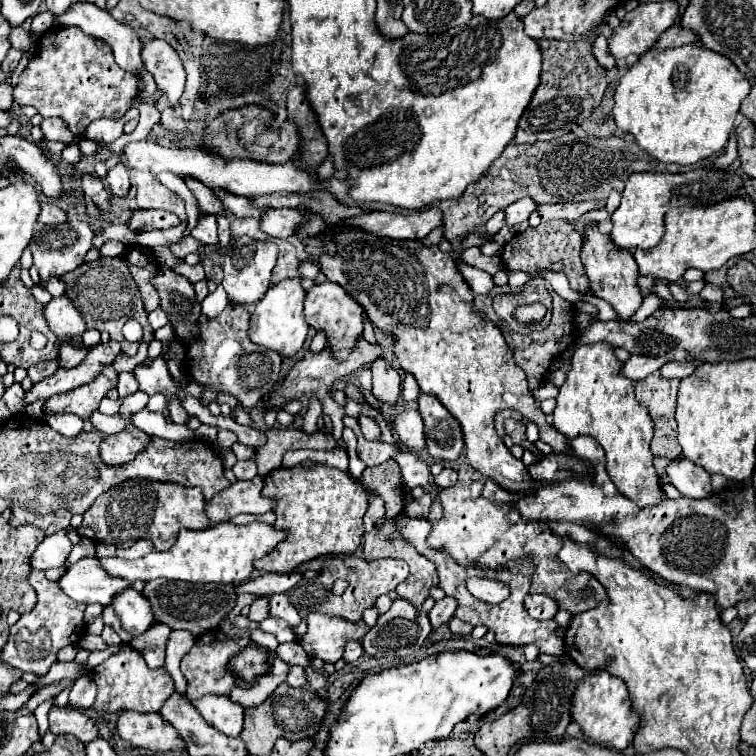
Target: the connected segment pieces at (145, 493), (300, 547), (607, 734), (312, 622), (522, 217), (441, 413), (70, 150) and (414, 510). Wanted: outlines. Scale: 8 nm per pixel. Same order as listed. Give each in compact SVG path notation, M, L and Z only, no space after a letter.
M127 479L111 491L105 491L91 509L85 511L83 523L77 527L81 537L91 541L105 541L117 547L131 547L139 539L149 539L155 551L169 551L177 541L181 529L205 529L209 519L205 515L205 499L199 487L183 487L179 483L159 483L147 479Z
M325 465L275 469L265 477L263 497L273 497L277 515L275 527L289 527L289 535L279 547L255 561L257 571L289 573L301 563L321 555L349 555L353 553L364 535L363 515L367 511L367 491L355 483L351 475Z
M607 671L589 673L579 681L579 685L573 691L573 703L571 703L571 719L579 723L581 731L595 743L625 751L635 737L635 731L639 729L639 715L633 709L629 689L623 679L609 675Z
M311 613L307 623L309 629L303 637L299 637L299 643L311 657L317 655L327 663L339 661L343 657L345 643L351 639L359 641L369 631L365 621L351 623L347 619L321 613Z
M523 197L515 203L511 203L507 209L505 209L505 215L507 215L507 225L515 225L515 223L521 223L521 221L527 221L529 215L537 209L537 203L529 197Z
M433 395L419 397L419 413L425 421L427 453L437 461L455 461L463 455L463 431L459 421Z
M71 143L61 153L61 161L73 164L80 160L80 149L77 144Z
M426 493L420 499L414 499L405 507L407 516L410 518L424 518L426 519L431 511L433 498L429 493Z

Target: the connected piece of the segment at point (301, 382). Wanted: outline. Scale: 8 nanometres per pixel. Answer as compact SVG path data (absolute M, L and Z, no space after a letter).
M359 339L359 347L351 353L351 359L347 359L347 363L335 363L335 359L331 359L331 351L327 351L327 349L323 349L323 351L317 353L317 355L311 353L311 351L307 351L305 357L291 367L291 373L283 379L283 385L269 395L269 399L265 401L265 407L263 407L263 409L265 409L265 411L269 411L269 409L281 409L285 403L289 403L289 401L293 401L293 399L299 399L299 397L315 397L315 399L319 399L319 403L321 403L321 407L323 407L323 413L327 413L327 415L331 417L331 421L333 421L333 433L335 433L337 439L341 437L341 431L343 431L343 427L345 427L345 425L343 425L343 417L345 417L345 415L359 417L359 413L365 413L367 416L375 416L378 425L381 427L382 435L380 441L397 445L399 448L387 421L375 407L371 407L369 403L359 403L359 401L351 401L351 399L347 399L345 405L339 405L339 403L331 397L331 385L333 385L337 379L341 379L341 377L345 377L345 375L361 369L363 365L371 363L371 359L379 357L381 351L383 351L381 345L371 345L371 343L367 343L365 339Z

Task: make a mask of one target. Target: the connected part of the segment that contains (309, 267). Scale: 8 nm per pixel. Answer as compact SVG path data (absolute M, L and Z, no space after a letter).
M299 261L299 275L315 279L319 275L319 265L315 265L311 261Z

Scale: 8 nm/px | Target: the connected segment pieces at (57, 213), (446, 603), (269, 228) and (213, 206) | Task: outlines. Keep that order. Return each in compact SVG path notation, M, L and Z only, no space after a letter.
M43 203L41 205L41 213L39 213L39 223L43 225L59 225L67 221L67 213L63 209L59 209L53 203Z
M445 597L445 599L437 601L435 607L433 607L431 613L429 613L429 619L431 619L433 629L445 625L445 623L455 615L455 609L457 609L457 603L455 603L455 599L451 599L451 597Z
M267 209L259 219L259 229L269 237L289 239L299 223L303 223L303 219L299 219L295 209Z
M183 177L185 179L185 183L187 183L187 187L191 189L191 193L195 195L195 199L197 199L197 203L199 203L199 213L201 215L213 215L213 213L221 213L221 211L225 211L223 209L223 205L221 205L221 201L215 197L215 193L209 189L209 187L205 187L201 181L197 181L195 177Z

